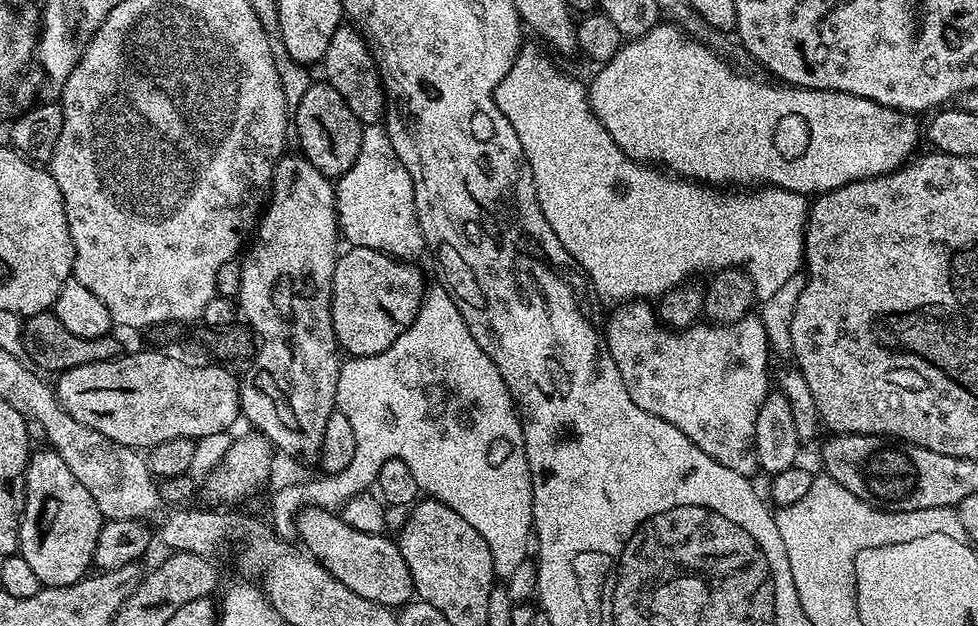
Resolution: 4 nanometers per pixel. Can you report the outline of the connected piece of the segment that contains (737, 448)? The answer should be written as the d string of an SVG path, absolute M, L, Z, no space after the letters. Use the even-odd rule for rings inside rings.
M624 302L613 308L616 309L608 320L606 347L618 366L618 374L622 374L622 382L632 401L642 406L642 410L682 430L698 450L726 466L726 470L755 477L755 472L758 472L755 423L758 410L770 393L770 349L759 315L746 315L733 324L697 322L690 328L669 330L661 325L651 303Z

